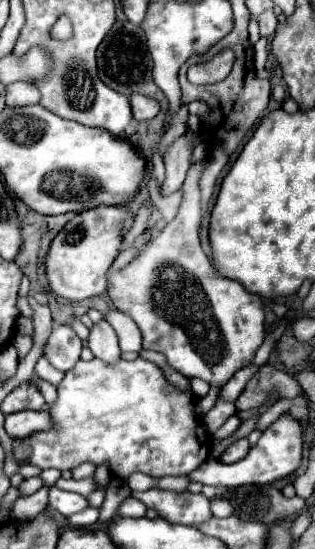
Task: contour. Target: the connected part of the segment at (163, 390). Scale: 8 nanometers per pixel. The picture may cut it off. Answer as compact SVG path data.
M98 359L78 361L74 369L66 373L62 383L58 385L58 401L50 407L50 415L54 421L52 431L34 433L26 443L32 445L32 457L28 463L40 469L74 469L82 461L92 461L100 465L102 461L110 463L110 471L116 477L128 477L130 473L146 473L150 477L166 477L166 475L188 475L198 469L210 453L210 435L202 429L202 423L192 413L194 397L192 393L184 393L170 385L162 371L144 359L136 361L120 361L118 365L106 365Z

